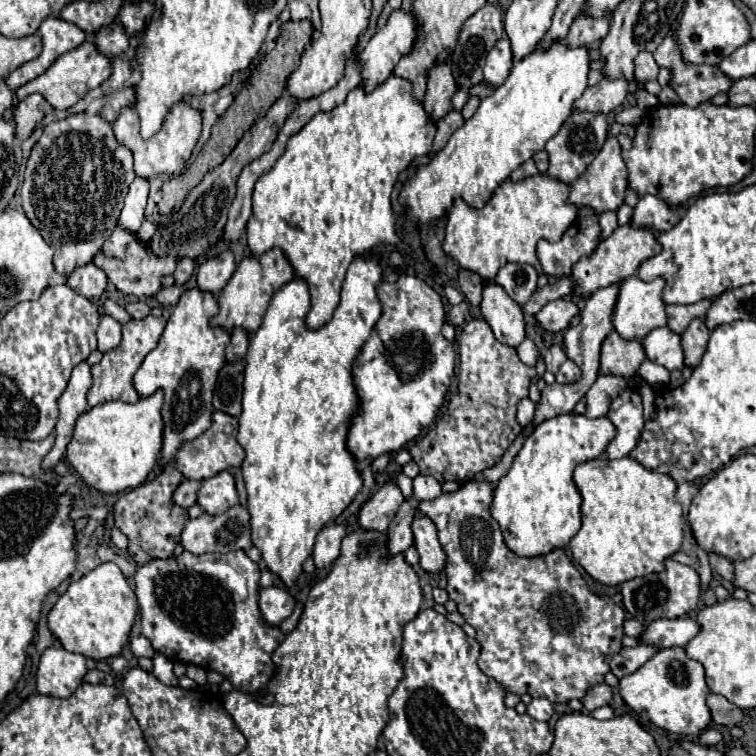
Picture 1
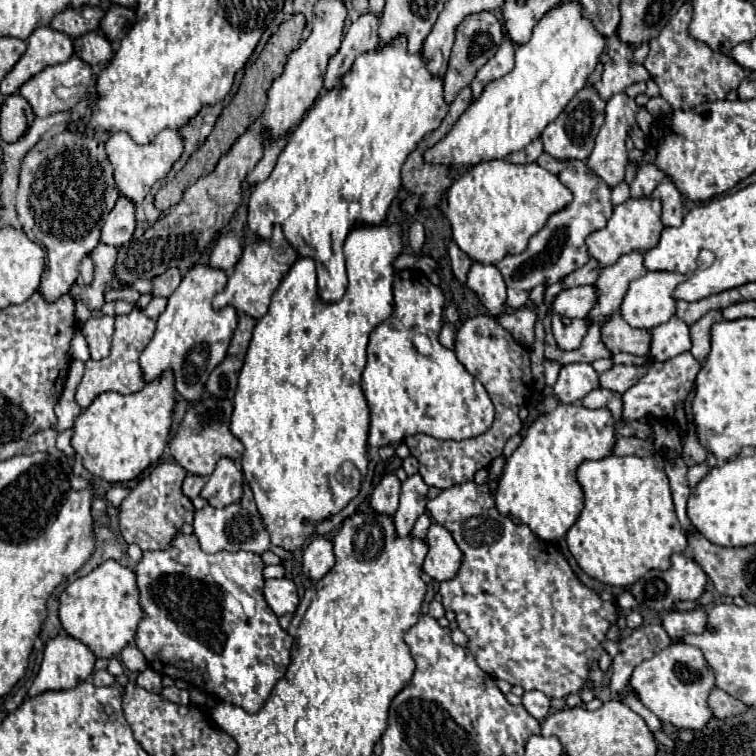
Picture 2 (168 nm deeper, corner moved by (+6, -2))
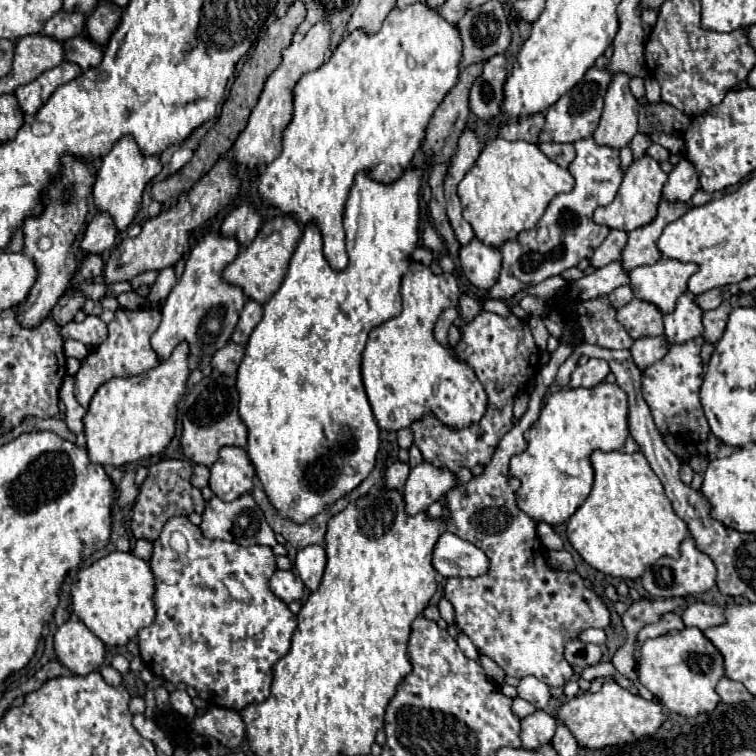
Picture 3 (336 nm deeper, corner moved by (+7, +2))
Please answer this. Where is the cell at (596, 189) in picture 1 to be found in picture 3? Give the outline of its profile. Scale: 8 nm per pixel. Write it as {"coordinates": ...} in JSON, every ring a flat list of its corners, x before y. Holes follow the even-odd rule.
{"coordinates":[[615,75,605,93,599,127,593,133,595,143,611,149,629,147,631,139,637,135,637,113,639,103,629,91,629,77]]}

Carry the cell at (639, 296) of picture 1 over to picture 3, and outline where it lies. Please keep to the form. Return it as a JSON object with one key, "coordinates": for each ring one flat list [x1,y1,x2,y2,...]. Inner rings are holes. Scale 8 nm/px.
{"coordinates":[[661,257,655,265,633,269,629,273,629,287,635,299,653,303,663,315,669,315,673,313,677,299,687,291,687,281,695,271,695,263]]}

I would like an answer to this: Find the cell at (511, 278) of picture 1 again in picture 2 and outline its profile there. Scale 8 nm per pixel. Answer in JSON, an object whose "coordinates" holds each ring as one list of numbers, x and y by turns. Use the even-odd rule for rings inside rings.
{"coordinates":[[576,159,570,161,570,165,558,177,566,187,570,187,574,199,562,211,556,211,554,215,550,215,548,223,530,239,524,253,506,255,498,263,498,269,502,271,502,277,508,289,506,305,512,309,520,309,522,305,526,305,526,297,536,285,554,285,562,277,584,267,588,261,584,239,592,231,602,229,612,215,610,187,602,183,598,175,590,173,590,167,586,167,586,161,576,161]]}

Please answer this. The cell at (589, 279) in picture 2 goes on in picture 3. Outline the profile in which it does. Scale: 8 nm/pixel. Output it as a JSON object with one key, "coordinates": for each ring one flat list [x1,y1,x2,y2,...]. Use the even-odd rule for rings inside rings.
{"coordinates":[[611,231,607,235,607,239,595,249,595,253,591,257,591,267,599,269,599,267,605,267,605,265,617,261,621,257,621,249,625,247,625,239,627,239,625,231]]}

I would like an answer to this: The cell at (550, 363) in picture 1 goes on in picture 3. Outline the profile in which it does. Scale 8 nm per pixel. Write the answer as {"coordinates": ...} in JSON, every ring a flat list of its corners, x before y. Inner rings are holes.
{"coordinates":[[629,285,617,287,617,289,613,289,613,291,607,295,607,299,609,299,609,305,611,305,611,307,623,307,623,305,627,305,627,303,633,299,631,287,629,287]]}

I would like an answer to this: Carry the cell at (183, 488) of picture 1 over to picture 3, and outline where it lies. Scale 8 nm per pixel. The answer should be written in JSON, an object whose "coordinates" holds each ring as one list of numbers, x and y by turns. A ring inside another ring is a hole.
{"coordinates":[[195,465,193,475,191,475,191,483,193,483,193,487,203,489,209,483,209,469,201,467,201,465]]}

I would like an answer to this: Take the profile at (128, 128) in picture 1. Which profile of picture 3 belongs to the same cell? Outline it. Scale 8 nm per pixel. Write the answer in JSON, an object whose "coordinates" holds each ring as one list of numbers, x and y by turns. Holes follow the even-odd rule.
{"coordinates":[[123,135,113,145,113,149,103,157,101,169,97,171,97,181,93,185,93,197,95,197,97,209,111,213,117,229,125,231,125,227,133,221,133,217,137,215,137,211,141,207,141,197,143,197,145,185,155,175,159,175,161,169,163,169,163,165,161,165,159,155,145,155,137,147,137,143,131,135]]}

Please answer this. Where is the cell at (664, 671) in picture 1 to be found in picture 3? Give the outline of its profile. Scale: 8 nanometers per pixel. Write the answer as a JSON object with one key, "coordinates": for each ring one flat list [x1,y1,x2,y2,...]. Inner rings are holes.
{"coordinates":[[685,627,675,635,669,633,657,639,647,639,639,651,637,671,641,685,645,685,667,711,679,713,683,717,697,717,701,713,713,711,719,703,715,685,725,673,723,657,697,627]]}

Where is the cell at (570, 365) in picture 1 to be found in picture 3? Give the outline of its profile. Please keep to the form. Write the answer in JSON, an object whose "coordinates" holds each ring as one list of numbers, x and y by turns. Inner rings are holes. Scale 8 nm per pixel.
{"coordinates":[[589,359,585,365,579,365,573,371,573,375,569,379,569,387,591,389,591,387,599,385,607,375,609,375,609,365,603,359]]}

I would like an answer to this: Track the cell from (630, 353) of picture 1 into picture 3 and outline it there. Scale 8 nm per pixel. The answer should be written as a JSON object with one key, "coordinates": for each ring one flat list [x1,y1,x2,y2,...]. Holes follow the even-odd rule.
{"coordinates":[[633,299,625,307,617,309,617,321,633,339,659,337,663,335,663,315,651,303,641,303]]}

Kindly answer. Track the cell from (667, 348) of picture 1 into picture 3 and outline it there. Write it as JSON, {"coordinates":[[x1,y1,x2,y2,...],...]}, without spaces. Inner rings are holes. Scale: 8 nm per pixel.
{"coordinates":[[689,291,681,295,673,315,667,315,663,319,665,339,669,341,669,345,677,345,677,343,685,343,689,339,701,337,701,331,703,331,701,315,703,311,693,303,693,295]]}

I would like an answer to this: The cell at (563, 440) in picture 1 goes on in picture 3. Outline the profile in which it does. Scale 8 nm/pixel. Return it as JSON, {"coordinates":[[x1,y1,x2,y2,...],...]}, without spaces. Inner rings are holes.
{"coordinates":[[599,383,597,387,591,387,591,389,561,389,553,393,543,403,539,419,525,431,525,441,527,441,525,451,511,457,511,463,509,463,511,477,521,481,521,487,517,491,521,511,527,513,537,523,549,523,549,525,565,523,577,511,577,507,581,507,581,503,591,491,593,469,589,463,589,455,595,449,621,449,625,445,627,435,629,435,627,395,621,391,621,387]]}

